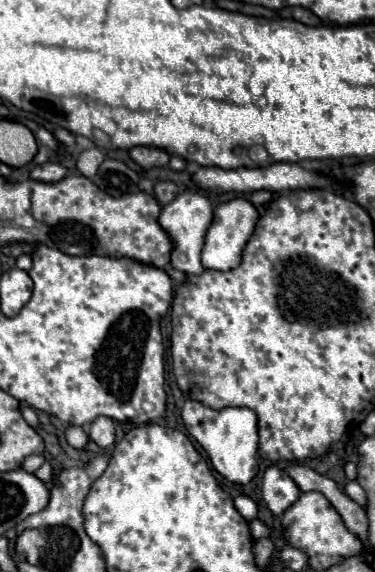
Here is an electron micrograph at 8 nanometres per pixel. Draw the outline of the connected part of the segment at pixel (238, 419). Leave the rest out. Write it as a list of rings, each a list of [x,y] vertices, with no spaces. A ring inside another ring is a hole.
[[[186,399],[182,407],[182,419],[188,433],[204,447],[210,457],[212,467],[232,483],[250,483],[258,473],[258,417],[252,409],[246,407],[224,407],[210,409],[208,405]]]

